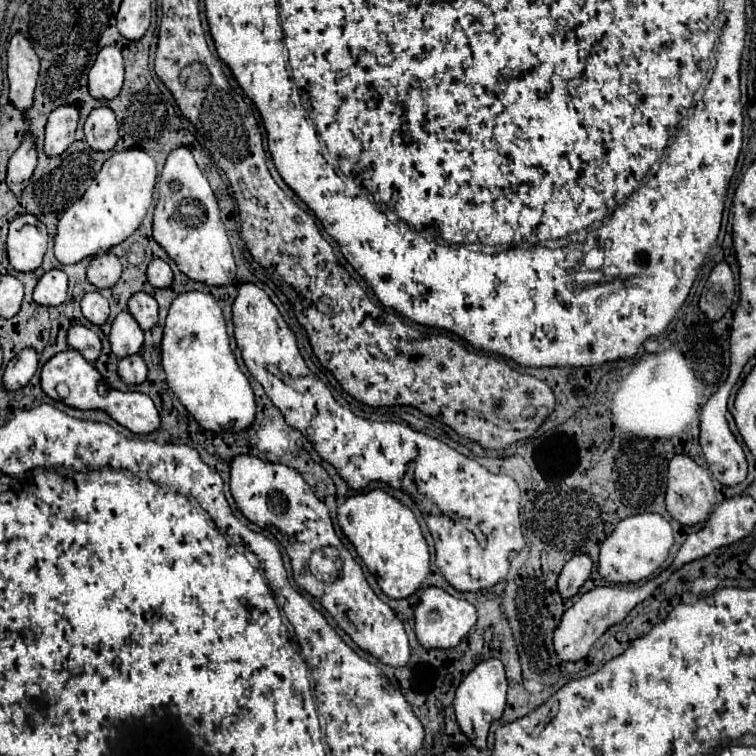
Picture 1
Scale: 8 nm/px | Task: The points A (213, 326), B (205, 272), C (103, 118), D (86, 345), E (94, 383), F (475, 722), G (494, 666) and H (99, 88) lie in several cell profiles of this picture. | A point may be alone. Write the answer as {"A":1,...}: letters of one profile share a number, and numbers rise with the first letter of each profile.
{"A":1,"B":2,"C":3,"D":4,"E":5,"F":6,"G":6,"H":7}

